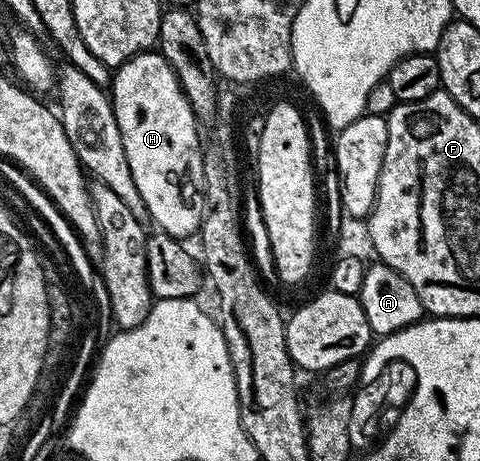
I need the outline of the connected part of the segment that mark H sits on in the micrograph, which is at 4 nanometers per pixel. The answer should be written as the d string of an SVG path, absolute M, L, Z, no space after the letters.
M157 50L142 51L112 75L112 102L123 138L124 154L153 226L172 238L186 241L202 226L205 216L204 143L198 140L200 123L188 97L168 63Z

